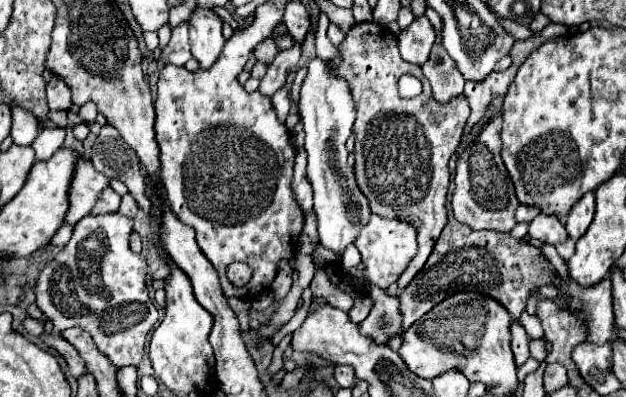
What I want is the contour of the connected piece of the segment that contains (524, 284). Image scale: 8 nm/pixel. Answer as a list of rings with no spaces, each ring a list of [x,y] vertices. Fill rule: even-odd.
[[[453,181],[447,193],[448,219],[447,227],[437,239],[433,253],[429,255],[425,267],[411,281],[411,285],[401,291],[401,307],[403,307],[403,327],[411,327],[417,319],[421,319],[431,307],[441,303],[459,291],[479,291],[497,299],[513,319],[521,315],[525,309],[527,297],[535,287],[555,285],[551,281],[551,273],[555,269],[541,255],[541,251],[533,245],[527,245],[519,239],[513,239],[509,233],[499,231],[473,231],[467,225],[455,221],[451,209],[451,196],[454,190]]]

